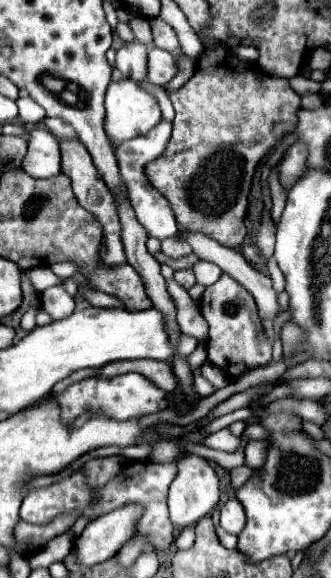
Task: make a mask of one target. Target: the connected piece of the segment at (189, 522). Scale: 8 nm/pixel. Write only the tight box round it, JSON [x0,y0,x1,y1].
[168,454,220,530]

